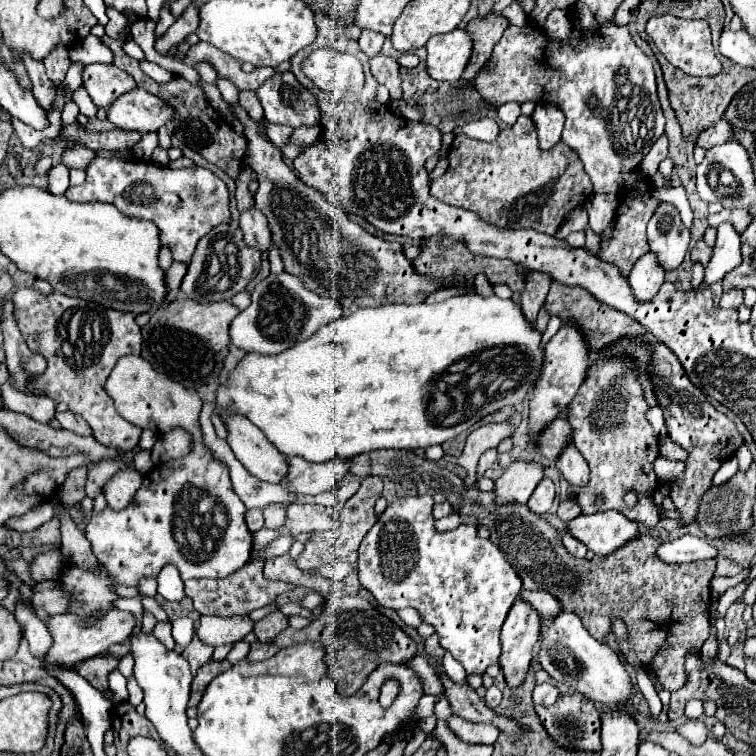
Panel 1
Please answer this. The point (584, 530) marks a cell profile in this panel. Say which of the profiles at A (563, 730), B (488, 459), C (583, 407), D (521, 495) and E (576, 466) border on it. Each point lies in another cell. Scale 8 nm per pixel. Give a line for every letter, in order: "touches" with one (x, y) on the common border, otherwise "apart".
A: apart
B: touches (617, 548)
C: touches (612, 510)
D: apart
E: apart

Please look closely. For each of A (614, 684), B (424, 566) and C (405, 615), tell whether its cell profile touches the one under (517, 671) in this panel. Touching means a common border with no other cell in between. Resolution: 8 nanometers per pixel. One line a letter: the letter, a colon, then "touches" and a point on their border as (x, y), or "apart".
A: touches (539, 638)
B: touches (501, 628)
C: apart

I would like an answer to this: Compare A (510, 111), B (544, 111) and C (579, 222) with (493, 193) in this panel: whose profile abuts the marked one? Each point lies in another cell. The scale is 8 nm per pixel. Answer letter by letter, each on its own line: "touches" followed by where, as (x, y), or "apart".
A: touches (515, 122)
B: touches (537, 137)
C: touches (565, 217)

